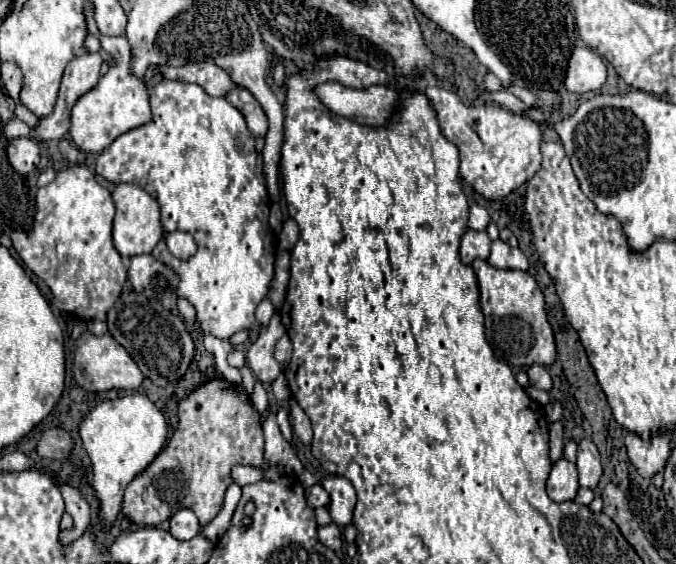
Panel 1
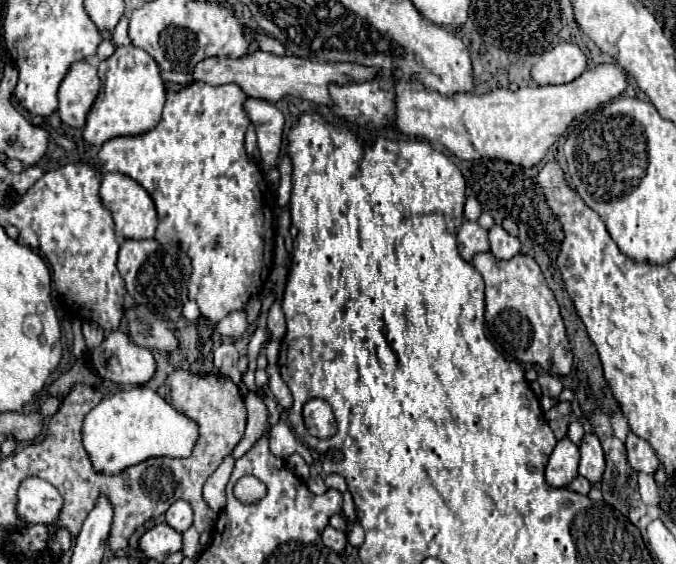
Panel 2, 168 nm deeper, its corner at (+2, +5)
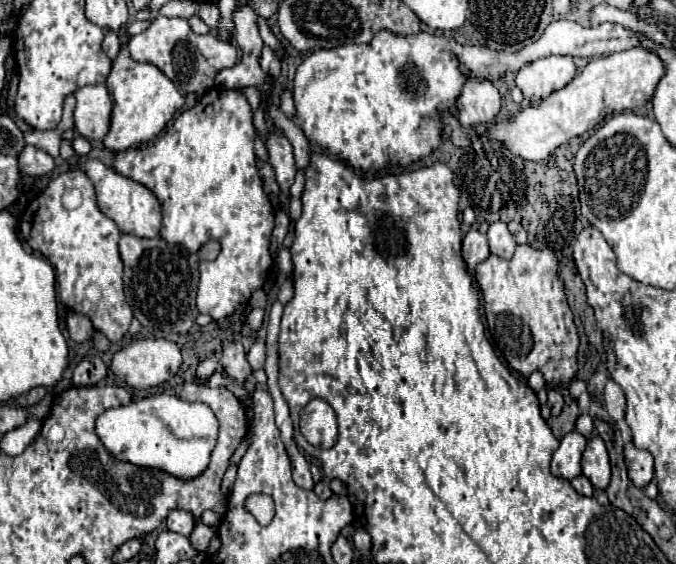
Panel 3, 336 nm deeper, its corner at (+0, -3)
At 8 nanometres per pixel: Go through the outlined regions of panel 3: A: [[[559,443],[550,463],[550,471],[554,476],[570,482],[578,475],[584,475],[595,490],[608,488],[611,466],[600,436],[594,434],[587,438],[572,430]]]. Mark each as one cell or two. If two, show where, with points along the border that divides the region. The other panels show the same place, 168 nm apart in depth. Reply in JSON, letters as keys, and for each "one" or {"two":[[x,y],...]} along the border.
{"A":{"two":[[587,438],[586,445],[581,454],[581,474]]}}

